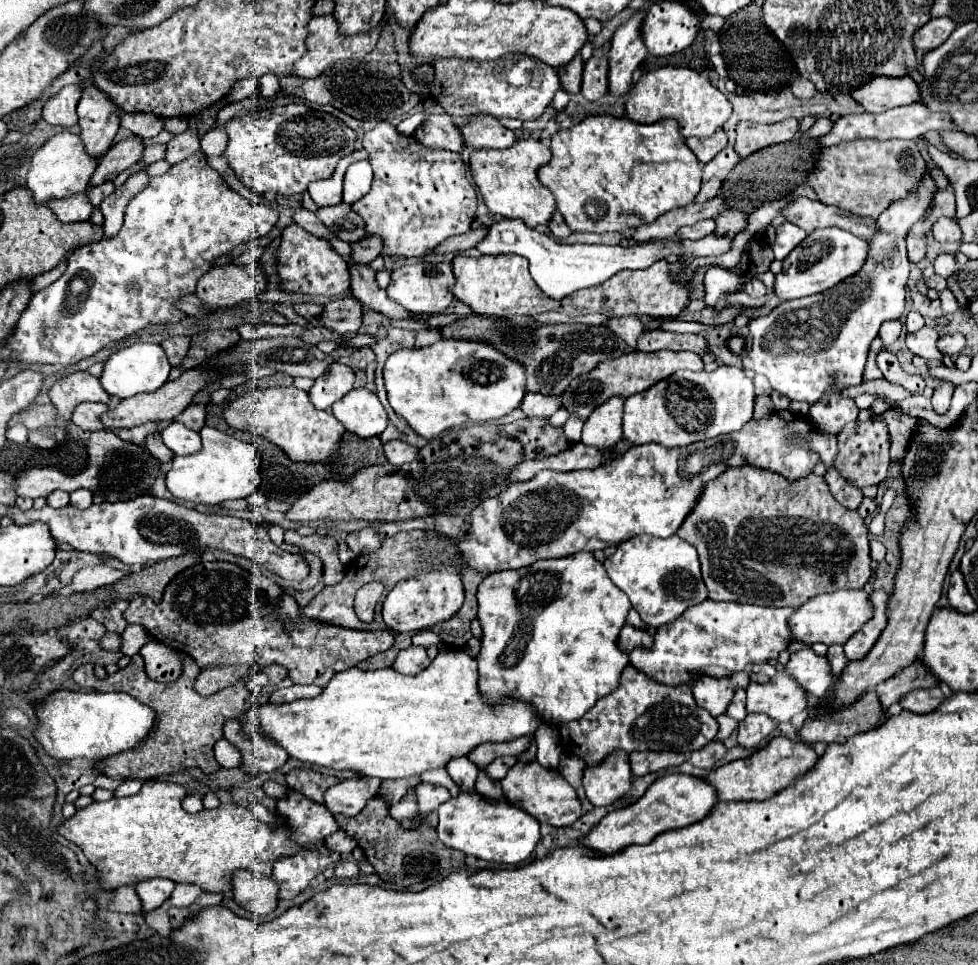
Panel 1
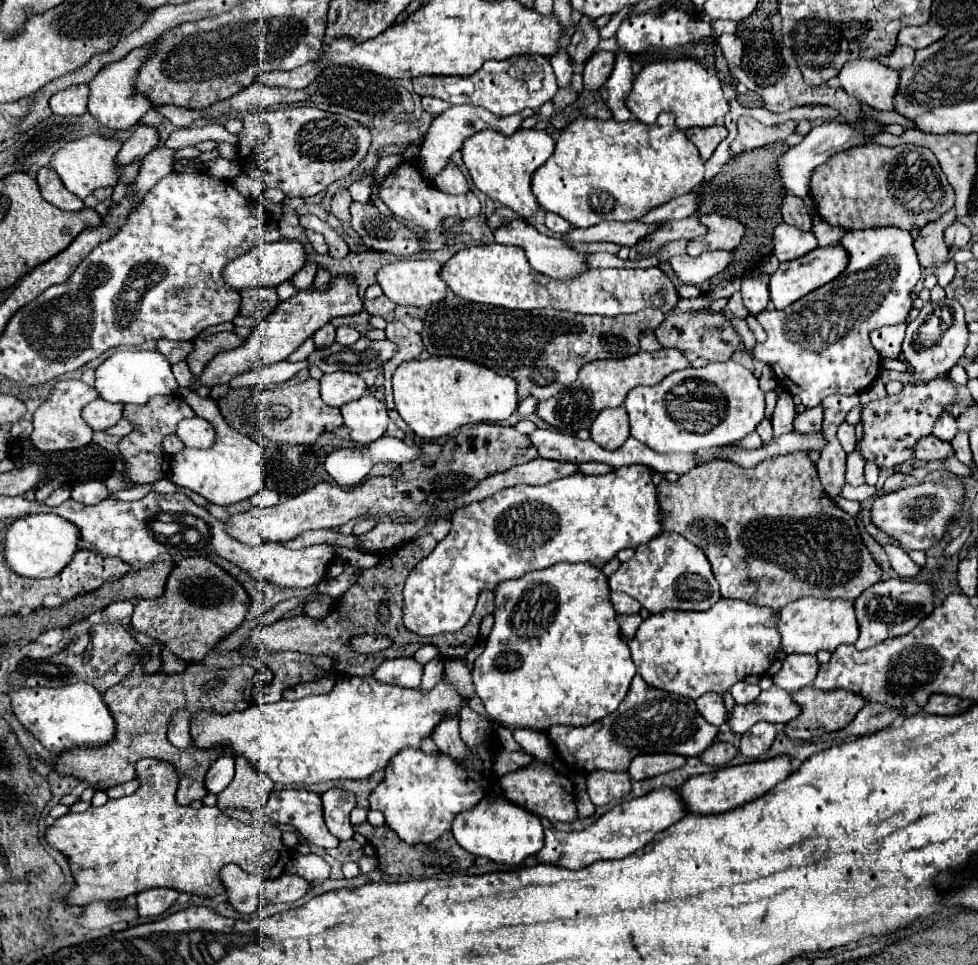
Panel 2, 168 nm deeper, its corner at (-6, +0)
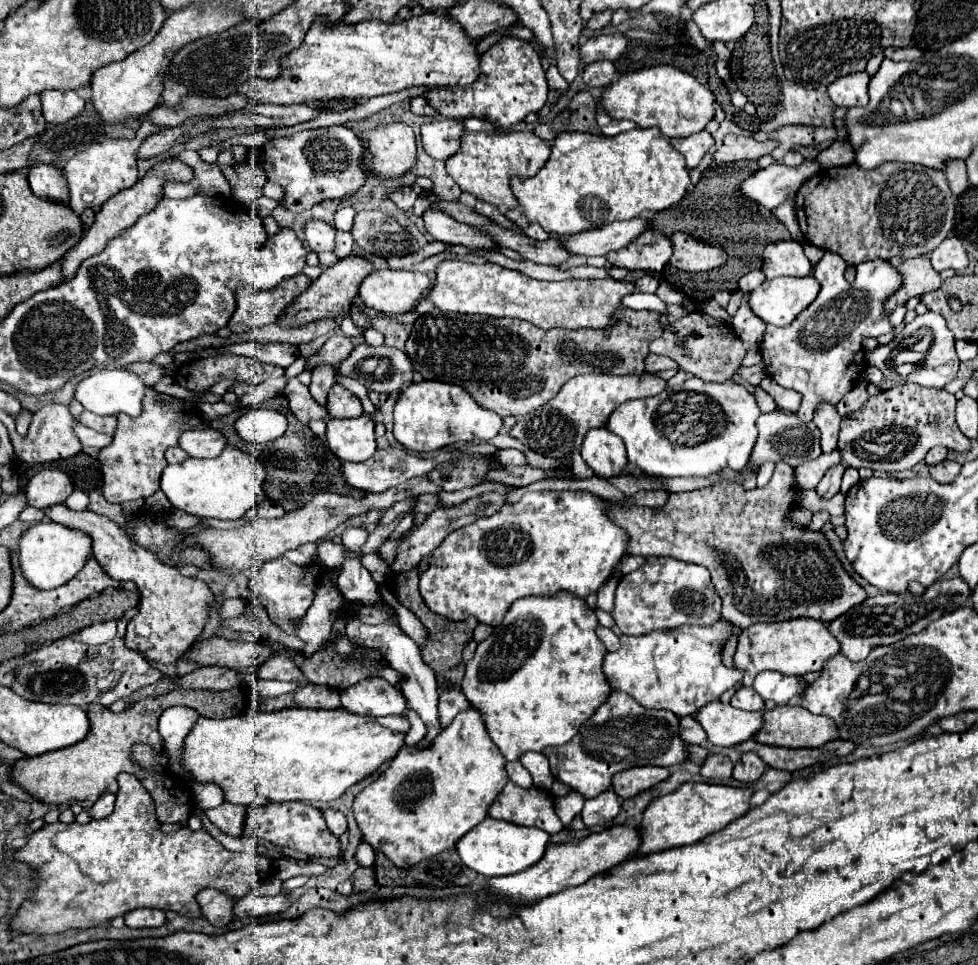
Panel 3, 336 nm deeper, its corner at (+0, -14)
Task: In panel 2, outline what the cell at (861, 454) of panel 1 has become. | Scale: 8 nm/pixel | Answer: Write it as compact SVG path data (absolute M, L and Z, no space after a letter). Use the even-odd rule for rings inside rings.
M909 380L903 384L899 394L885 396L881 400L863 404L861 410L861 424L863 436L859 442L861 456L865 460L873 460L879 468L895 468L901 462L907 462L913 452L915 444L933 432L933 426L941 414L949 410L957 394L957 386L949 380Z

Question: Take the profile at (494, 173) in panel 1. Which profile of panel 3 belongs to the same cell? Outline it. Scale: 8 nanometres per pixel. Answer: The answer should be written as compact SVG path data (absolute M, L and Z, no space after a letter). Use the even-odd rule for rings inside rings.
M465 132L461 140L461 152L447 160L447 174L459 184L463 192L473 194L501 210L513 210L519 206L511 192L511 178L531 178L547 162L551 146L531 132L507 132L507 134L485 134Z

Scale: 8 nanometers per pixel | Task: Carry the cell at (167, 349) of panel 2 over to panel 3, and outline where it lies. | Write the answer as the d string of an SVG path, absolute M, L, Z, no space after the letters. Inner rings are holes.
M153 362L129 364L129 366L127 366L127 370L131 370L131 372L139 374L139 376L143 378L143 382L145 382L145 384L149 384L149 386L157 384L157 382L163 378L163 368L161 368L161 366L157 366L157 364L153 364Z

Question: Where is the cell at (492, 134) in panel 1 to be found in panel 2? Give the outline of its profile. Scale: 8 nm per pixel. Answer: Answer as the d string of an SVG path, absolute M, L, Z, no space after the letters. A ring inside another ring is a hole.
M469 104L451 106L449 110L445 110L445 112L441 112L439 116L435 116L435 120L431 122L431 126L429 126L429 130L427 130L425 142L423 142L423 146L421 146L421 160L419 160L419 168L421 168L423 178L435 180L435 176L445 170L445 166L447 166L451 154L457 152L457 150L461 150L465 138L473 136L475 132L485 130L485 128L491 128L491 130L497 130L497 132L503 132L503 134L509 136L509 134L513 134L513 132L519 128L521 120L523 120L521 112L517 112L517 114L513 114L513 116L501 118L501 116L491 114L489 110L481 110L479 106L469 106Z

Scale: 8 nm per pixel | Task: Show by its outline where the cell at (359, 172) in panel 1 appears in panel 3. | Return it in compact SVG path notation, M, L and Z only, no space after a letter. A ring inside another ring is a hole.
M343 206L341 210L337 210L335 212L335 228L349 232L353 226L353 216L355 216L355 210L351 206Z

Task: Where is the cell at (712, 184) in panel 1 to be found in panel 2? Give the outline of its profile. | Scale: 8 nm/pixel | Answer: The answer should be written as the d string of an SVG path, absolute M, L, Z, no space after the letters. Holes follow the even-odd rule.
M691 192L691 194L683 194L683 196L677 196L669 202L665 202L663 206L657 206L653 210L649 210L649 214L645 214L641 218L641 222L645 224L653 224L653 222L665 222L665 220L679 220L679 218L687 218L687 216L693 216L695 214L695 208L697 208L699 200L697 200L697 194Z

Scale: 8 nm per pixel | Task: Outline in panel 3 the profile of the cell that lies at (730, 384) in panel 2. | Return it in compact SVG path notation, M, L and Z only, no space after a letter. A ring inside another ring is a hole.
M687 378L681 386L671 386L657 396L623 402L611 414L607 428L623 438L627 448L627 458L639 466L645 474L655 478L675 478L675 476L709 476L721 468L743 470L751 458L751 448L757 440L757 418L761 410L755 404L753 394L737 384L735 380L725 380L721 384L707 384L699 378Z

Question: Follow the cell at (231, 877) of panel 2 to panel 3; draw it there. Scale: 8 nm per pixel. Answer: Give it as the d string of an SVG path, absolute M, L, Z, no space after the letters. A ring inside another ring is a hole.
M207 888L197 894L197 900L199 900L203 916L213 926L227 926L235 918L233 908L235 908L237 898L231 898L225 892L219 892L215 888Z

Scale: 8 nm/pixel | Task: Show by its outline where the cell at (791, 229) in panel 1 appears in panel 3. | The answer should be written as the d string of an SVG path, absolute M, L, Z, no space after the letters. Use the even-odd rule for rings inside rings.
M773 242L763 252L763 272L767 280L777 276L807 276L811 274L811 262L799 242Z

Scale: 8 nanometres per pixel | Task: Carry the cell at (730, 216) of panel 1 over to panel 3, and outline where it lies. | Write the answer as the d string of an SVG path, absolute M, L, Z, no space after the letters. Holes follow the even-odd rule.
M673 234L671 242L675 248L669 264L679 270L705 272L719 268L721 264L727 262L727 252L723 248L697 240L689 234Z

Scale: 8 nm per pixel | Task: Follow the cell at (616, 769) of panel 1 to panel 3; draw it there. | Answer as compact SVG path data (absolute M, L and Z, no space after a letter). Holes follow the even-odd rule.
M613 790L601 792L599 796L585 800L585 808L581 812L583 822L587 828L599 824L607 824L609 820L613 820L619 814L619 796L615 796Z

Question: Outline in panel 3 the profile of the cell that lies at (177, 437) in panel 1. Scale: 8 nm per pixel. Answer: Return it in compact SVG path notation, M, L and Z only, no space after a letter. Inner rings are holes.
M213 428L187 430L179 438L179 446L193 458L217 458L225 448L225 438Z

